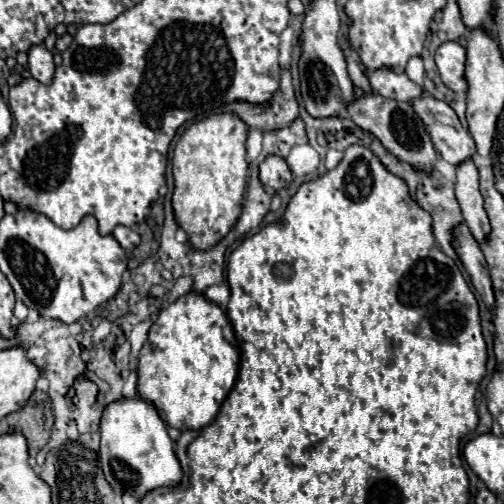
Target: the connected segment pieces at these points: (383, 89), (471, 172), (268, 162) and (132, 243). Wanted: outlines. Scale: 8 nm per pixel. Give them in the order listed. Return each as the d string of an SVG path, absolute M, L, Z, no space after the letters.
M374 69L364 71L370 81L372 93L396 99L396 101L412 101L422 95L422 87L410 81L404 73L394 73L392 69Z
M464 161L462 165L456 167L456 173L458 173L456 199L462 207L464 221L466 221L468 229L472 231L472 237L478 243L484 243L484 239L488 239L490 223L488 223L488 215L484 211L482 195L478 191L478 169L476 169L474 161Z
M270 155L260 163L260 181L264 183L264 187L280 191L284 187L288 187L288 183L292 181L292 173L288 163L278 157L278 155Z
M118 225L114 231L112 231L112 235L118 239L118 243L124 247L124 249L128 249L128 251L132 251L138 243L140 243L140 235L136 233L136 231L132 231L130 227L124 227L124 225Z

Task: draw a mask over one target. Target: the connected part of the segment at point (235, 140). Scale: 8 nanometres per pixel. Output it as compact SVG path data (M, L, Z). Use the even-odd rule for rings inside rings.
M218 113L210 115L194 125L190 125L178 139L174 147L172 157L172 171L174 171L174 197L172 207L174 215L180 227L188 233L188 243L194 249L210 249L220 239L228 235L228 231L236 225L240 213L242 213L242 197L246 189L246 177L248 177L248 161L246 161L246 137L248 129L246 123L234 115L234 113Z

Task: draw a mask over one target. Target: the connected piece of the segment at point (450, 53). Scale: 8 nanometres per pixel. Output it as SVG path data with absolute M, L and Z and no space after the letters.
M446 41L436 49L434 59L436 59L436 67L444 85L456 93L464 93L468 87L464 77L466 49L456 41Z

